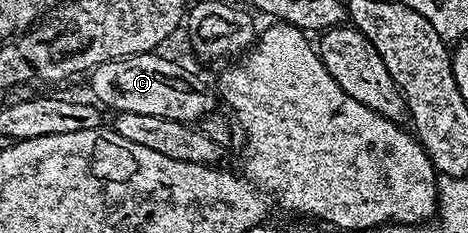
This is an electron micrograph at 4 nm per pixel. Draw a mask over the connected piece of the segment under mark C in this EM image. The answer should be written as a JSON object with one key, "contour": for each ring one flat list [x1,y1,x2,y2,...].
{"contour":[[161,52,107,60,94,66,88,78,92,97,102,107,114,106,117,112,147,112,147,116,197,124,219,106,218,95,210,83,209,87,195,71,164,58]]}

